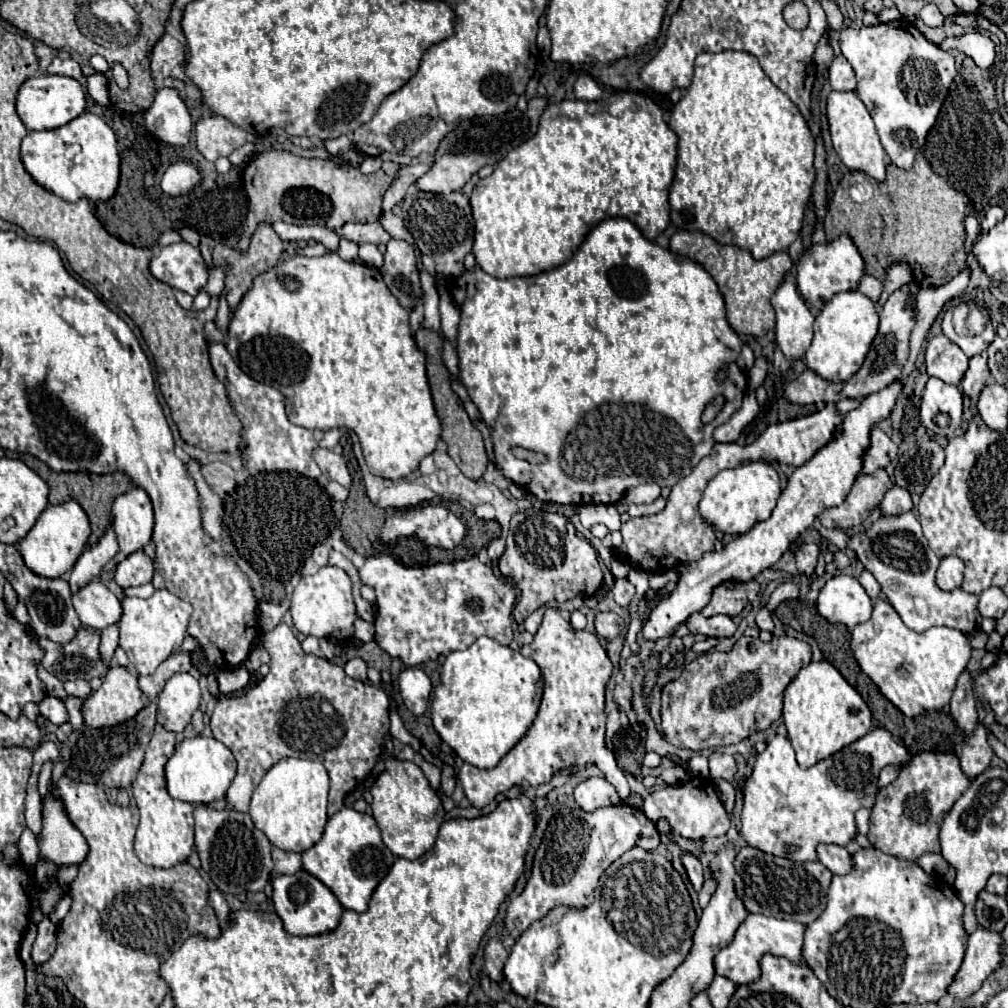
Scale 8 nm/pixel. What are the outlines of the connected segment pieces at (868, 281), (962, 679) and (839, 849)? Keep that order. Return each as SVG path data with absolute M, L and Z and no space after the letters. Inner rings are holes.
M865 274L865 276L861 278L859 292L863 292L869 300L873 300L873 302L875 302L875 306L879 306L879 304L877 304L877 300L879 300L879 296L881 296L881 292L883 292L883 282L879 282L877 278L873 278L873 276Z
M963 670L957 680L957 688L951 698L951 716L955 718L955 722L965 734L969 734L979 722L977 702L973 694L973 678L969 670Z
M819 844L817 846L817 854L819 860L833 872L839 876L849 874L849 870L853 868L853 858L847 852L845 846L837 846L837 844Z

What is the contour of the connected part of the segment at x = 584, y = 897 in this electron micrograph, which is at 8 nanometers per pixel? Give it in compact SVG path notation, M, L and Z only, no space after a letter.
M627 804L585 812L581 808L563 808L547 826L545 838L535 852L531 878L525 890L507 904L505 926L517 940L533 922L541 920L555 906L585 908L593 904L593 890L605 868L623 856L629 848L641 846L655 850L659 846L657 826L645 814Z

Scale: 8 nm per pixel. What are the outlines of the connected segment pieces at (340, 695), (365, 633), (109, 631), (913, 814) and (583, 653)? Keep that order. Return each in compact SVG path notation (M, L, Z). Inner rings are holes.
M279 624L275 630L267 632L263 646L271 654L271 662L269 662L271 672L257 686L247 690L243 696L219 698L211 716L213 736L233 752L239 764L237 776L227 792L227 804L237 812L247 812L251 794L255 786L261 782L261 778L265 776L265 772L281 758L293 756L293 758L319 760L327 768L331 780L327 814L333 816L343 808L345 796L355 786L359 786L365 780L365 776L371 772L371 768L377 764L383 738L389 732L389 698L381 688L369 682L349 678L341 666L325 658L303 652L299 640L285 624Z
M359 618L355 622L355 638L359 638L361 642L371 642L373 640L373 624Z
M113 624L113 626L107 626L107 628L101 632L99 654L101 654L103 664L111 664L113 652L115 652L117 646L119 646L119 628Z
M921 752L913 756L905 766L901 766L897 780L879 790L877 802L871 810L867 838L875 848L899 860L913 862L927 852L939 852L941 824L969 784L971 782L961 772L955 754Z
M549 608L533 642L523 646L521 654L535 660L543 672L543 700L527 734L495 768L481 770L471 764L463 764L459 770L459 780L463 782L463 790L471 806L483 808L497 794L507 792L513 786L523 786L523 780L537 786L549 782L559 770L569 770L583 764L595 764L617 788L621 800L625 800L631 792L627 778L617 768L613 752L605 744L605 686L613 664L599 638L587 630L573 630L573 626L565 622L557 610Z

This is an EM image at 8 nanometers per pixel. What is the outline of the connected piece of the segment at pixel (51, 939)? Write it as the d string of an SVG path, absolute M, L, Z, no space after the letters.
M45 914L43 920L37 924L37 940L33 944L33 962L35 964L43 964L47 962L53 952L55 952L55 924L49 920L49 916Z

